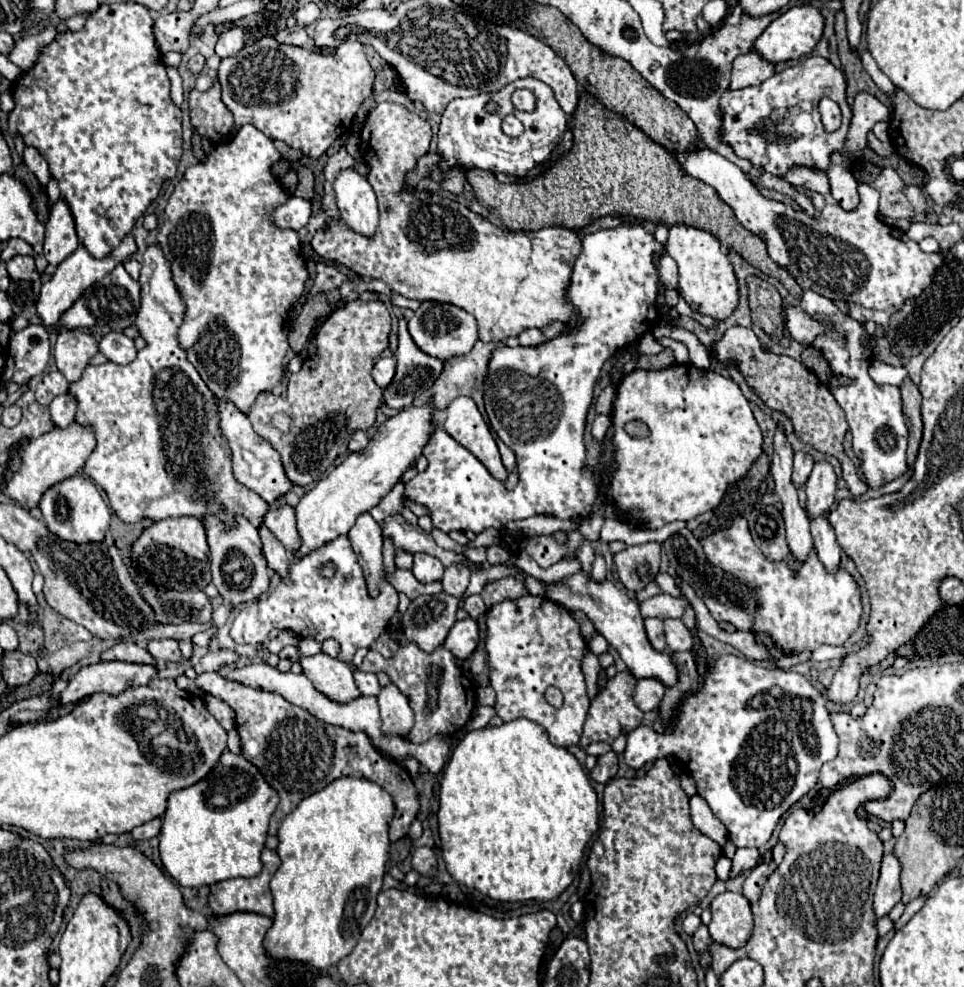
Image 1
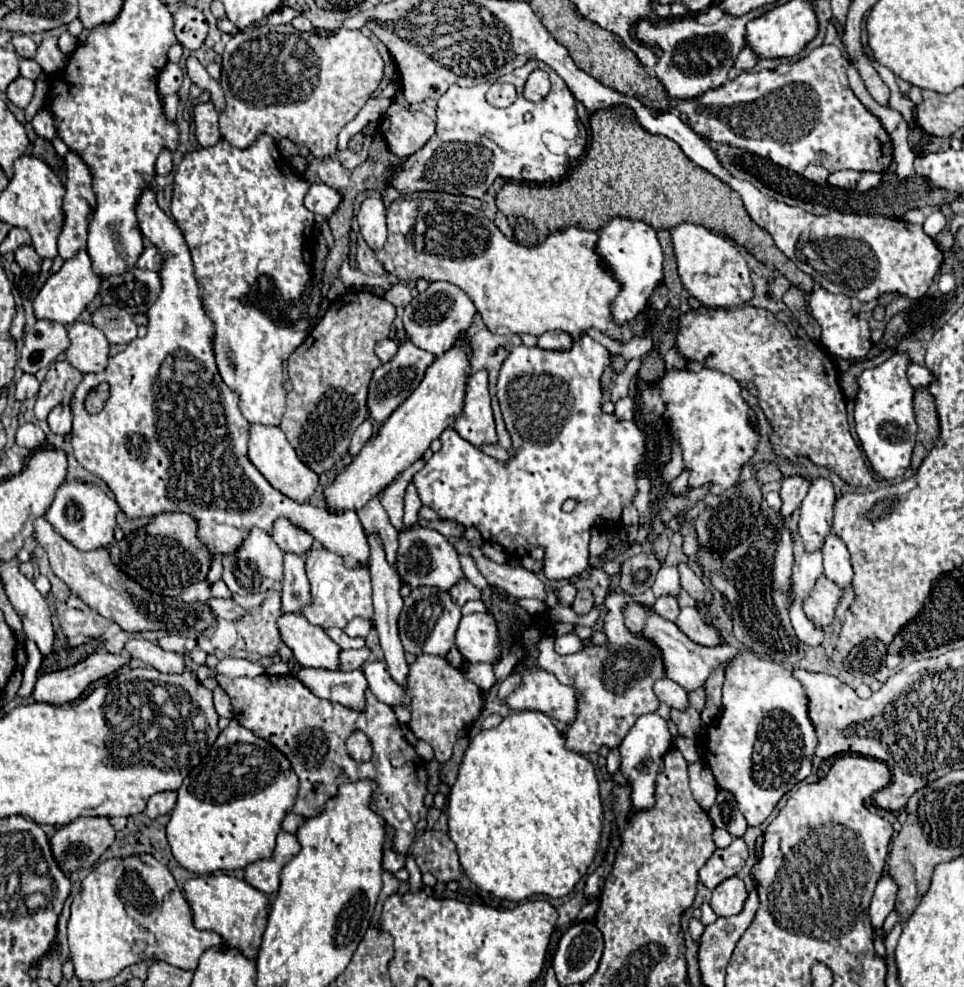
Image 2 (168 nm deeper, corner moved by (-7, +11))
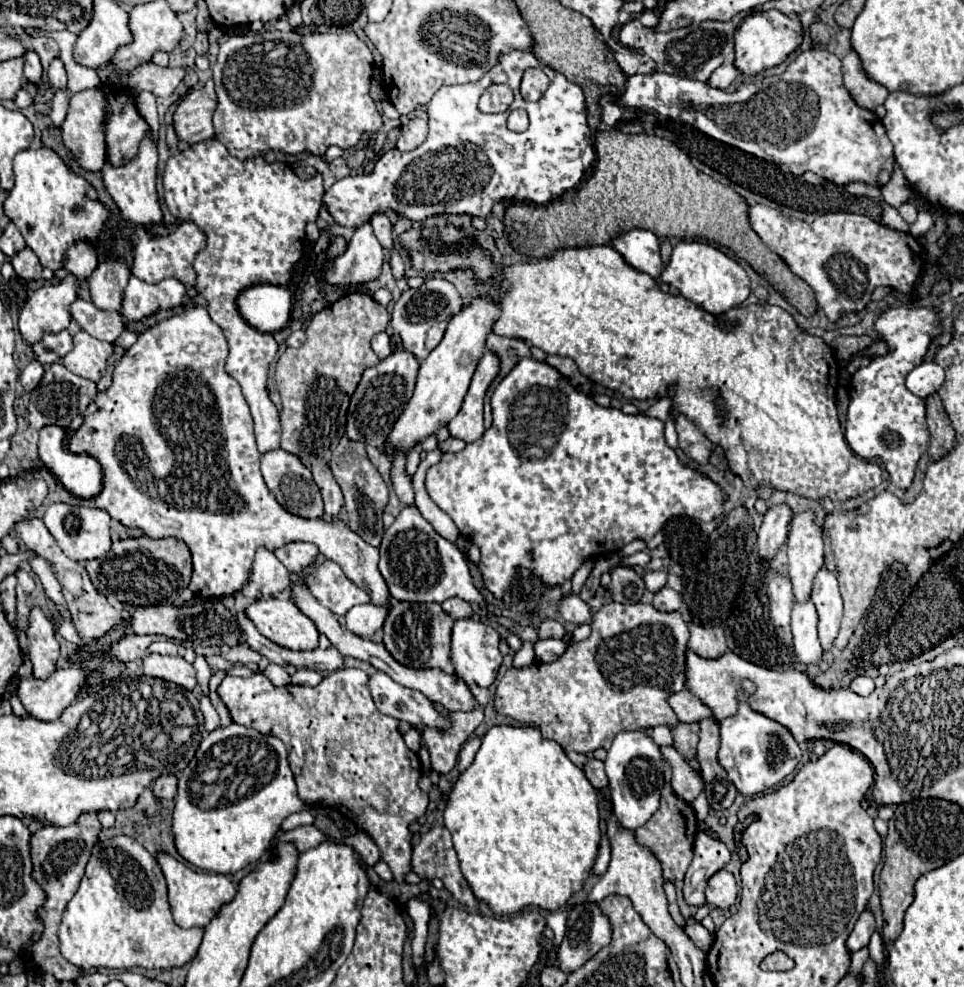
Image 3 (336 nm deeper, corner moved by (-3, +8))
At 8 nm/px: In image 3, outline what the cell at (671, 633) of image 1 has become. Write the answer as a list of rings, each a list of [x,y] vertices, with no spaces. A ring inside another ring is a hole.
[[[690,621],[688,629],[690,629],[688,647],[694,653],[698,653],[706,659],[714,659],[728,649],[722,627],[718,627],[718,625],[716,627],[706,627],[706,625],[698,625],[698,623]]]

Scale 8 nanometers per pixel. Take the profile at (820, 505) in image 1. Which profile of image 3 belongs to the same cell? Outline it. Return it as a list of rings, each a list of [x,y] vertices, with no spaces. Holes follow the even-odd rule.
[[[808,509],[794,515],[788,533],[788,577],[798,601],[810,597],[814,575],[824,565],[824,539],[816,515]]]

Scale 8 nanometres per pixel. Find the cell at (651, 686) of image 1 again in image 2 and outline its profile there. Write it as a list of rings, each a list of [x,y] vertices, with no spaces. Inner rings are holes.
[[[662,678],[654,684],[654,692],[658,696],[660,702],[666,702],[670,708],[676,708],[676,710],[682,710],[686,708],[688,704],[688,692],[674,684],[674,680],[668,680],[668,678]]]

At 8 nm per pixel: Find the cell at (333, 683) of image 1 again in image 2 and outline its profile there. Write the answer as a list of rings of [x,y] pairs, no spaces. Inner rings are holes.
[[[294,612],[280,614],[276,624],[282,642],[294,652],[294,658],[300,662],[300,666],[328,670],[338,668],[340,646],[328,638],[324,628],[310,624],[302,614]]]

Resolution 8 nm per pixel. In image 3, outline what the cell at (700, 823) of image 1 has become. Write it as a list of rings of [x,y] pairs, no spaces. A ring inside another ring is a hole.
[[[662,747],[662,757],[670,763],[674,775],[672,775],[672,789],[674,793],[684,799],[686,803],[692,803],[704,789],[702,773],[692,769],[686,759],[674,749],[674,747]]]

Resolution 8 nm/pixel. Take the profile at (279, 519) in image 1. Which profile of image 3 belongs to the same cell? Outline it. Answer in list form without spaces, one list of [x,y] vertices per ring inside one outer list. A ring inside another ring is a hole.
[[[286,543],[278,547],[274,555],[290,573],[300,573],[316,561],[318,549],[312,543]]]

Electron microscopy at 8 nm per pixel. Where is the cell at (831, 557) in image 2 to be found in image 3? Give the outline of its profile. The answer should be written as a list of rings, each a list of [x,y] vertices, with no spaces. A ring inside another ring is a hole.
[[[822,567],[816,573],[814,587],[812,587],[812,603],[816,605],[820,623],[818,623],[818,635],[824,651],[832,647],[832,641],[838,635],[840,619],[842,619],[842,597],[838,589],[838,577],[836,571],[830,571]]]

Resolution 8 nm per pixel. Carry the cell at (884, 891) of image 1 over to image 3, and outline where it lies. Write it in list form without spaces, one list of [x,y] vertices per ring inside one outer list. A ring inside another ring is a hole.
[[[868,907],[868,909],[860,915],[858,923],[854,925],[854,931],[850,933],[850,937],[848,937],[848,941],[846,941],[848,949],[850,949],[850,951],[858,951],[858,949],[866,947],[874,931],[876,931],[876,919],[874,919],[874,911]]]

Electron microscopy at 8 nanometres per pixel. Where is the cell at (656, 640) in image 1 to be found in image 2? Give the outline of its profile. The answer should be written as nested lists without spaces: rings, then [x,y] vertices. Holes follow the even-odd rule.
[[[660,596],[654,604],[654,612],[660,614],[662,618],[666,618],[666,620],[676,620],[676,616],[680,612],[678,600],[674,596]]]

